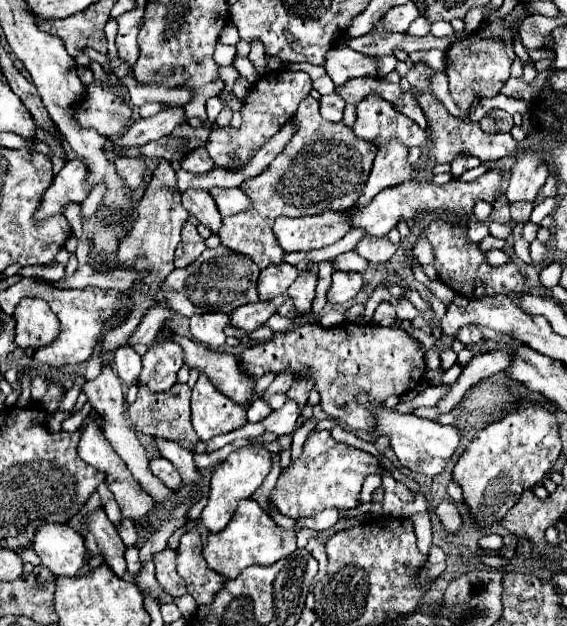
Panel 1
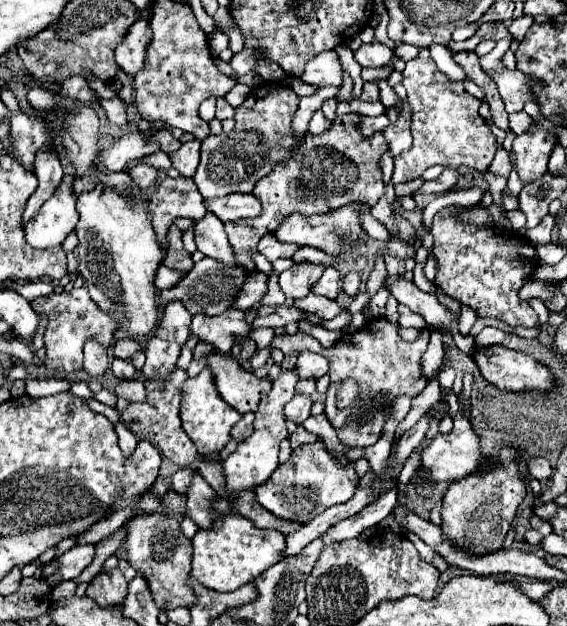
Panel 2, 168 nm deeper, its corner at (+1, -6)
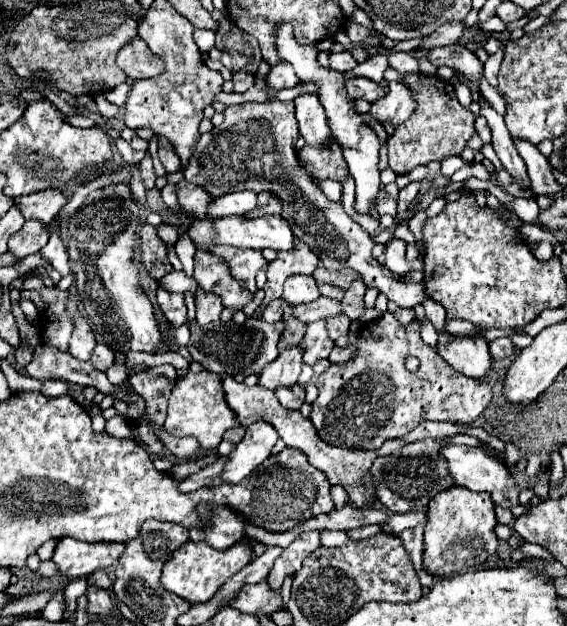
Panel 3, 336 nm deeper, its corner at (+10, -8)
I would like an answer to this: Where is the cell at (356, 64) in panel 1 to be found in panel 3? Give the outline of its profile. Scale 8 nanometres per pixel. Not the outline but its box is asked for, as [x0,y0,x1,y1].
[265,63,299,91]

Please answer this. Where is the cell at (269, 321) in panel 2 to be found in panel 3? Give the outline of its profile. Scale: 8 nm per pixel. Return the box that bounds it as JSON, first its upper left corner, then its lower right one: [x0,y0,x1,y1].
[262,299,282,323]

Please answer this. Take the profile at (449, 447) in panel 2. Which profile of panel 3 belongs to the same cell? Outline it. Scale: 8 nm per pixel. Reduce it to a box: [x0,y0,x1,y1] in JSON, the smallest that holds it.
[443,445,519,507]

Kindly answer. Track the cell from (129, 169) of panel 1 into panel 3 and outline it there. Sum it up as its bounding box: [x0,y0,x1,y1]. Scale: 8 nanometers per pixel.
[141,155,157,189]

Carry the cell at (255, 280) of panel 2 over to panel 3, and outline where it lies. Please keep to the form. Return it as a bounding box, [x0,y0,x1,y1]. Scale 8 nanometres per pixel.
[197,289,223,327]

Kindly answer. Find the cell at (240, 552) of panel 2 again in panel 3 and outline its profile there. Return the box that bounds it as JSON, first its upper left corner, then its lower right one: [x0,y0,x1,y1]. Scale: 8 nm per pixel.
[161,541,251,605]

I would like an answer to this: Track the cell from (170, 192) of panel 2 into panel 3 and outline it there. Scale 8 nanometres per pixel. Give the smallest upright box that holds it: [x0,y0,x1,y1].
[177,181,213,217]

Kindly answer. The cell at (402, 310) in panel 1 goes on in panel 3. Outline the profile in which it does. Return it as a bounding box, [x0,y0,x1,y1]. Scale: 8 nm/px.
[389,301,415,325]

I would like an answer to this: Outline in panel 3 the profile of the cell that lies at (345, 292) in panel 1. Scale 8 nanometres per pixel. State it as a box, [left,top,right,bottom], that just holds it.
[283,275,319,305]

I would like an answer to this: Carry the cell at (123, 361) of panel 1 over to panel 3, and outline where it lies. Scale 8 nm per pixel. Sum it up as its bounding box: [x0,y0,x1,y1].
[107,365,127,385]

